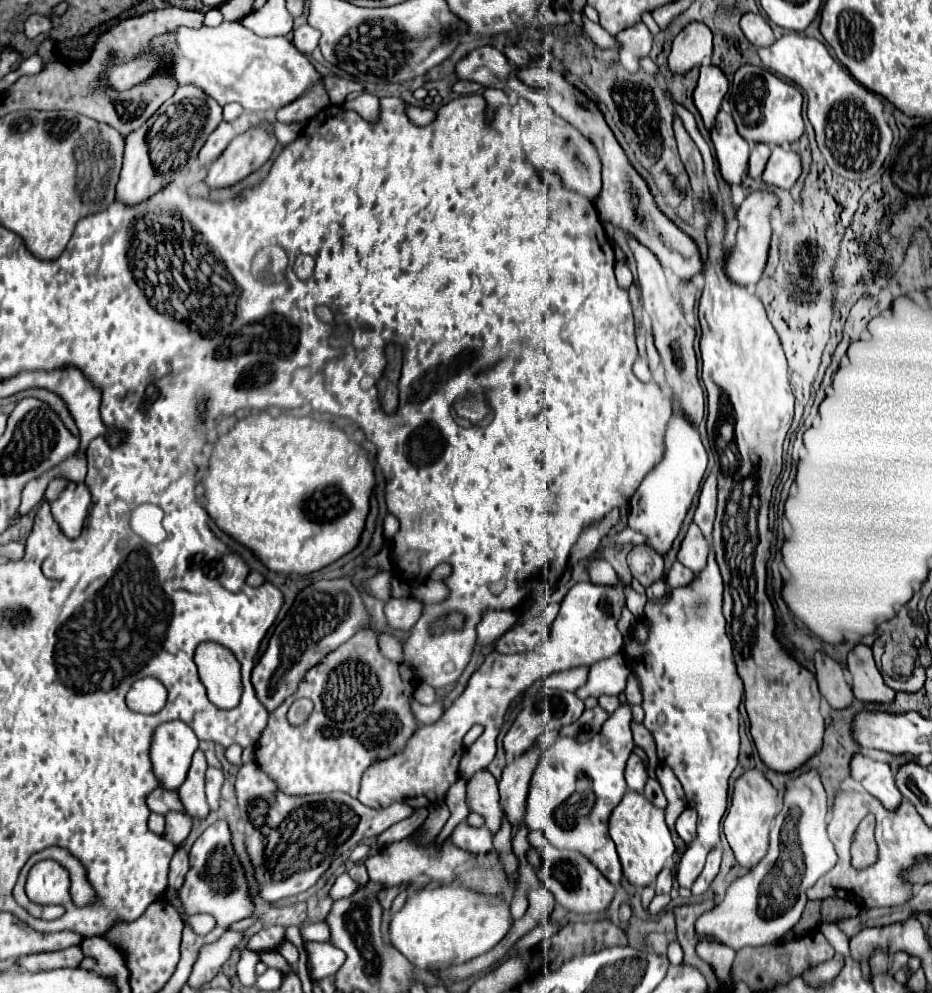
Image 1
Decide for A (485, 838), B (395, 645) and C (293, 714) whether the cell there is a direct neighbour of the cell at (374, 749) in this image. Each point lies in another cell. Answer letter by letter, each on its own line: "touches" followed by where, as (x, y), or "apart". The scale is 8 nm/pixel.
A: apart
B: touches (382, 655)
C: touches (307, 716)

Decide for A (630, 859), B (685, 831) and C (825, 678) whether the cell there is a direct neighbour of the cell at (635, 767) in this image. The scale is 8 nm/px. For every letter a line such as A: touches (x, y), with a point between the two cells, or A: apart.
A: touches (634, 791)
B: apart
C: apart

